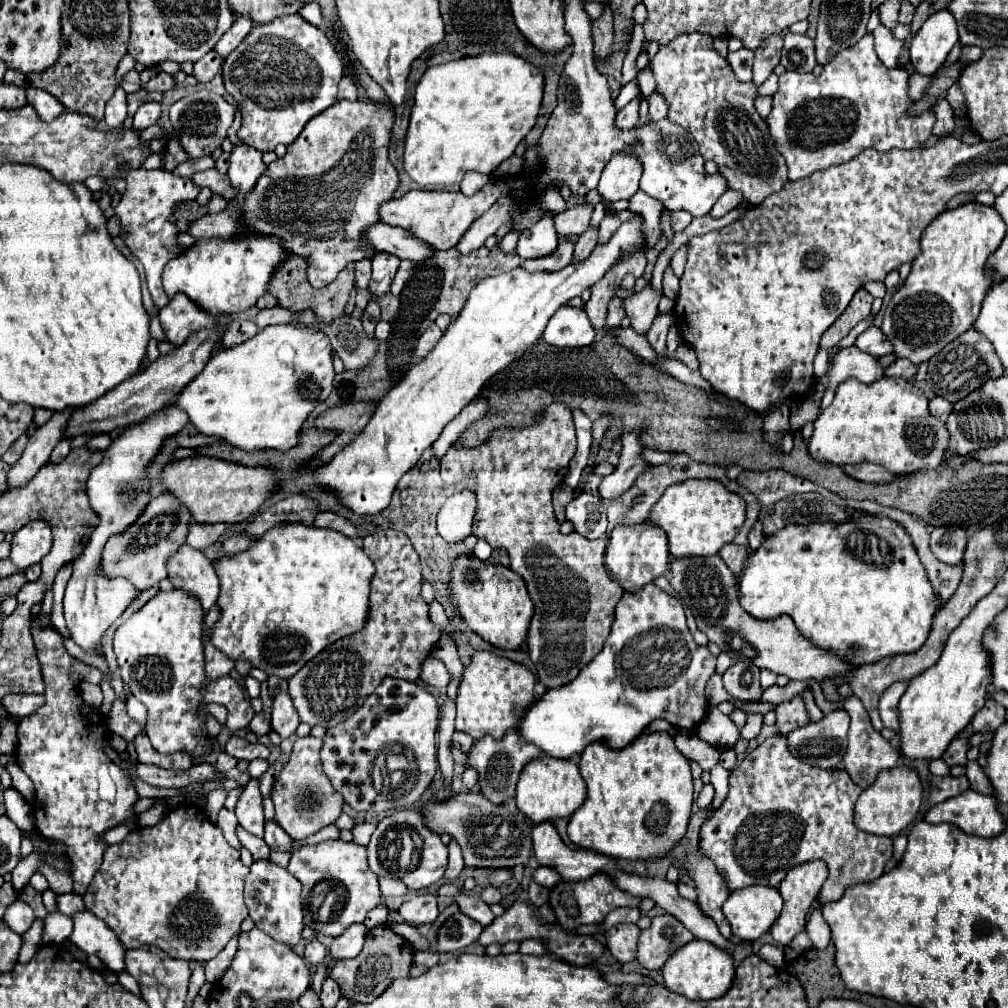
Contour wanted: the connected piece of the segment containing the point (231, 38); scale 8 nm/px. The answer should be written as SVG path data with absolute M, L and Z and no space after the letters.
M236 18L234 26L220 38L220 42L214 46L214 50L220 54L220 56L228 56L232 50L236 50L236 46L246 38L248 30L252 30L254 24L250 24L250 18Z

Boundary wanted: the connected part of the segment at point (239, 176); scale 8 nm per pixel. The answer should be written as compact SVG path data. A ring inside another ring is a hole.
M238 144L232 150L230 156L230 168L228 168L228 178L230 178L230 186L234 190L238 190L238 194L228 200L228 208L240 208L244 202L244 194L248 194L258 178L264 174L266 164L262 162L262 152L246 146L246 144Z

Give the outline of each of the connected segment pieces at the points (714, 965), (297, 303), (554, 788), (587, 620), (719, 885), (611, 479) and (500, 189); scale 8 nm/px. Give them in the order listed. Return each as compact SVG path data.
M692 940L680 950L676 950L662 968L664 984L668 990L686 996L688 1000L714 1000L724 996L734 980L734 962L732 954L712 946L706 940Z
M292 256L290 262L286 262L280 272L274 276L274 282L270 284L270 294L274 294L278 298L278 306L290 310L292 314L300 314L304 310L312 310L318 318L316 324L304 324L304 322L298 322L298 320L292 320L290 324L292 326L302 326L302 328L312 328L312 330L322 330L322 326L338 320L338 316L344 314L344 306L348 302L348 296L354 288L354 262L350 266L346 266L346 270L342 270L334 282L330 282L328 286L324 288L314 288L310 286L308 282L308 276L306 276L306 270L308 270L308 260L302 258L302 256Z
M540 756L530 760L524 766L518 780L518 788L516 788L516 806L534 824L572 816L574 810L582 806L584 798L586 798L586 784L578 772L578 766L568 758Z
M552 404L546 410L546 418L540 424L530 424L520 430L498 428L490 442L478 448L452 446L440 460L440 474L446 484L458 484L466 474L476 474L474 492L478 496L478 510L472 524L472 534L484 538L492 548L506 548L510 556L510 568L520 574L534 602L534 616L528 628L526 650L530 660L536 664L538 676L546 688L562 686L578 676L578 672L602 650L610 626L614 620L614 608L622 598L624 590L608 578L604 566L606 540L588 540L578 532L562 534L552 510L552 490L562 484L564 472L570 458L576 452L576 430L572 414L562 404Z
M700 850L690 852L688 860L686 860L686 870L688 874L694 878L696 888L698 888L698 906L704 910L704 914L712 916L716 926L720 928L724 938L732 936L730 924L726 922L724 914L722 914L722 904L726 902L730 890L726 888L726 882L722 880L722 876L718 874L718 870L714 868L714 864L706 858L702 858Z
M627 432L622 438L622 452L620 452L620 462L616 470L606 476L600 484L600 496L602 498L616 498L624 490L628 490L640 474L650 470L650 464L642 456L642 447L636 432Z
M522 180L488 182L472 198L468 198L460 192L452 194L452 192L440 192L440 190L412 190L412 192L406 192L402 198L392 198L392 200L384 202L380 206L378 214L380 214L380 222L410 230L414 236L422 238L424 242L428 242L436 250L450 250L460 242L462 234L470 228L470 224L478 216L482 216L502 194L504 196L506 194L520 196L522 194Z

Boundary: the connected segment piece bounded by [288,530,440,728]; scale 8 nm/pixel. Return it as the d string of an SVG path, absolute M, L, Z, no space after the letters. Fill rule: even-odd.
M382 530L366 536L362 550L376 566L364 628L324 648L288 680L288 692L300 722L312 728L330 728L354 714L386 676L416 680L422 660L430 654L440 636L438 628L428 618L428 604L420 596L422 568L410 538L398 530Z

